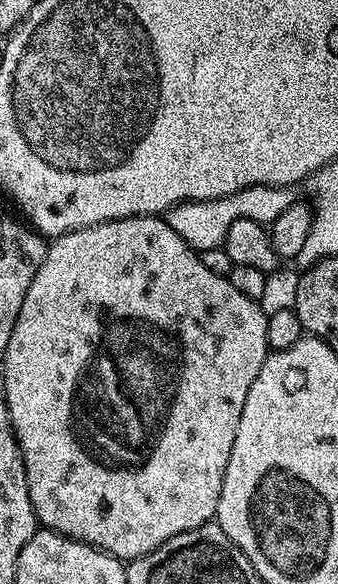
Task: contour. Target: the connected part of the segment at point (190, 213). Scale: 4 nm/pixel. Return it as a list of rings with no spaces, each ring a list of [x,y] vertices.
[[[255,185],[249,189],[238,191],[234,195],[219,197],[213,201],[184,201],[168,210],[166,220],[174,231],[192,249],[197,251],[210,247],[221,247],[226,239],[226,231],[230,231],[234,219],[254,219],[261,223],[271,223],[282,215],[286,207],[290,207],[294,200],[293,190],[288,187],[274,185]]]

